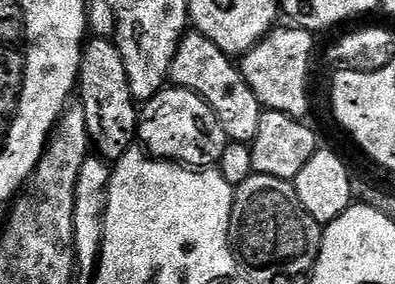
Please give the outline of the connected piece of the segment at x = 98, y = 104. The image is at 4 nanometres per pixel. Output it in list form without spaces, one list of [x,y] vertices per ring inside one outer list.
[[[95,37],[87,42],[84,46],[84,58],[80,64],[80,80],[78,82],[78,104],[82,107],[82,111],[86,111],[86,127],[88,128],[88,140],[91,148],[95,150],[99,156],[103,157],[109,163],[115,163],[118,159],[122,159],[122,155],[126,155],[128,149],[133,148],[138,141],[138,130],[140,128],[140,109],[138,103],[134,99],[134,95],[130,91],[130,78],[126,73],[126,63],[122,61],[122,51],[118,51],[115,40],[107,37]]]

